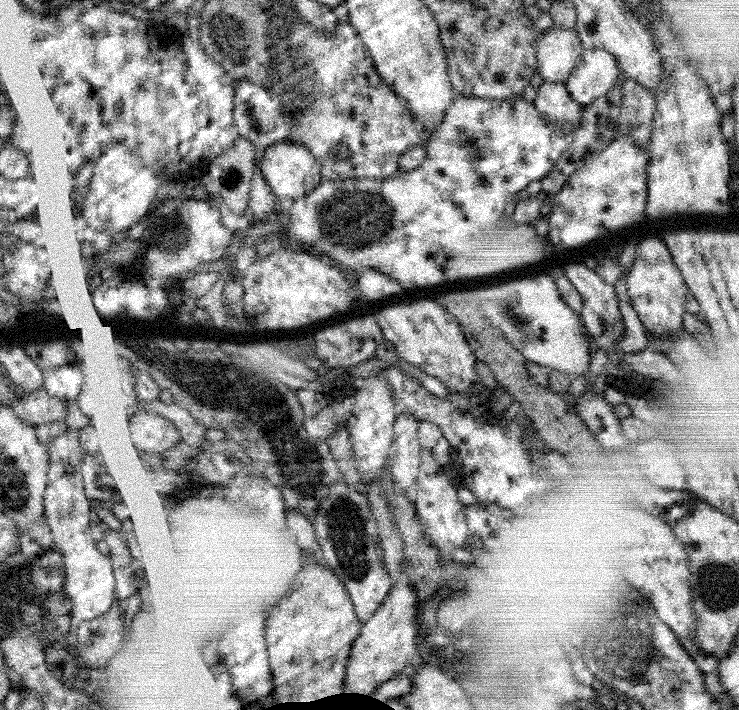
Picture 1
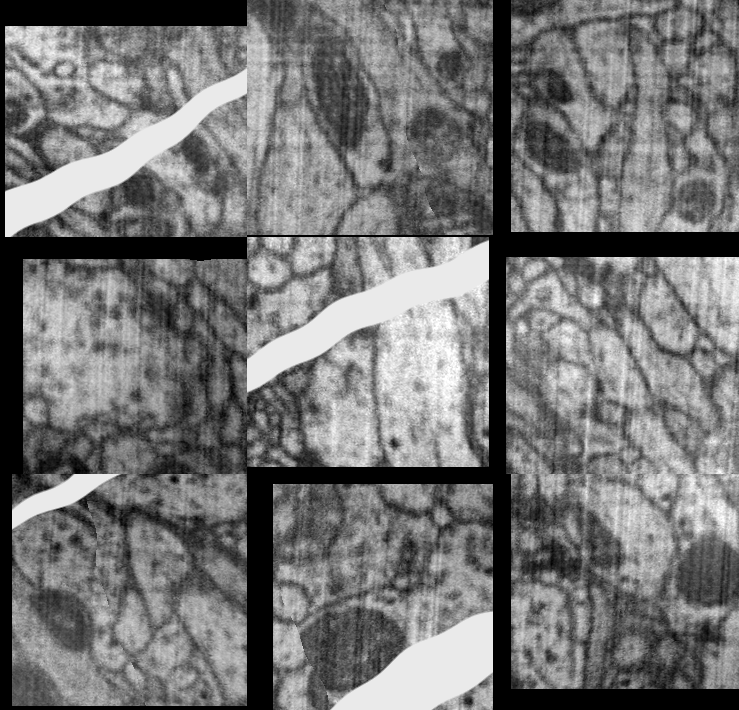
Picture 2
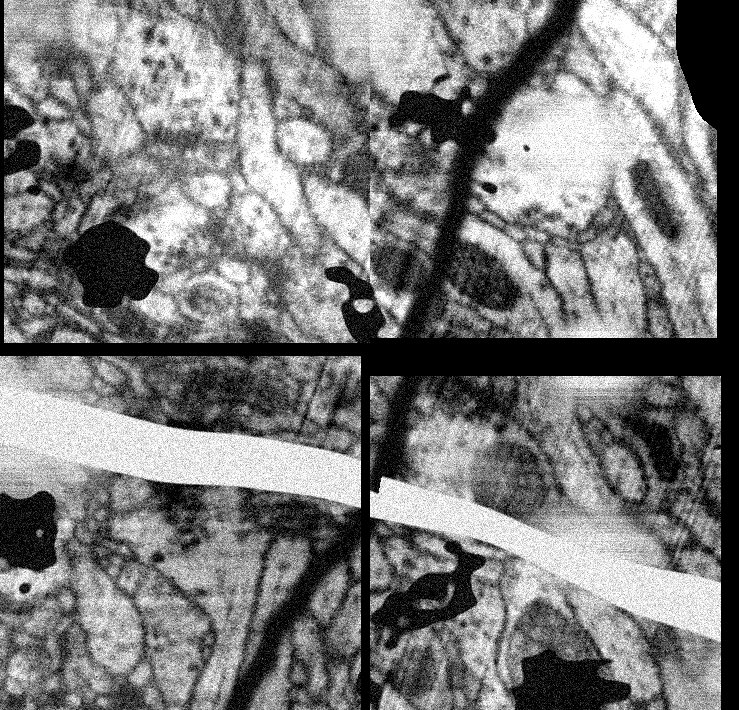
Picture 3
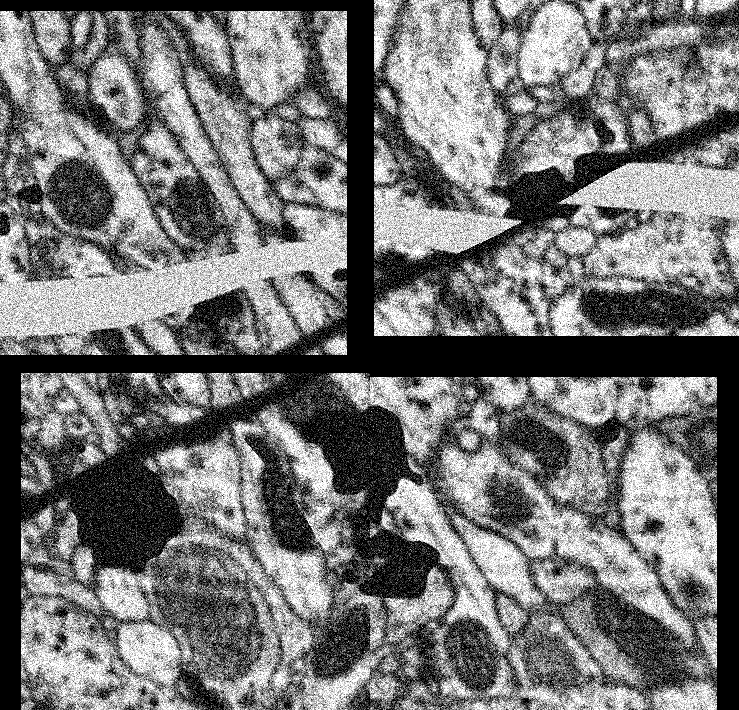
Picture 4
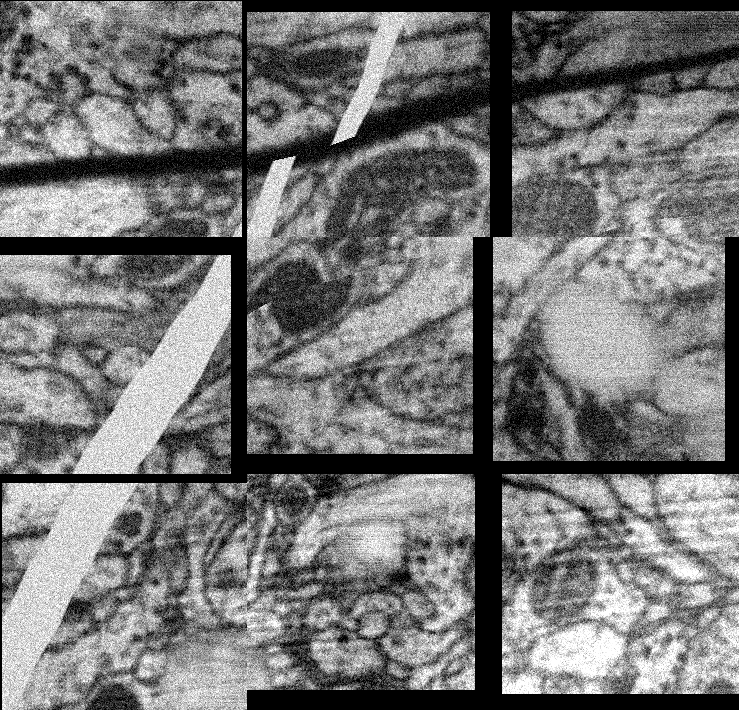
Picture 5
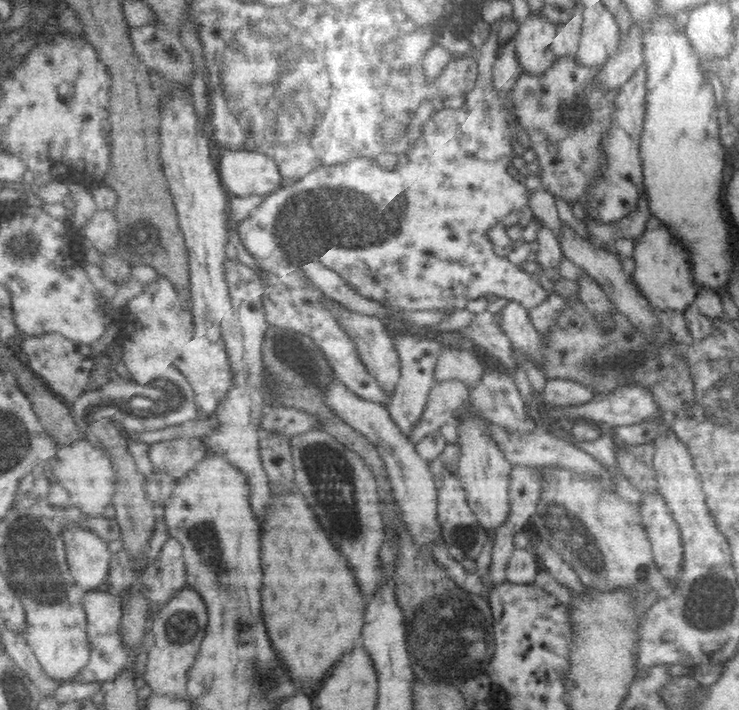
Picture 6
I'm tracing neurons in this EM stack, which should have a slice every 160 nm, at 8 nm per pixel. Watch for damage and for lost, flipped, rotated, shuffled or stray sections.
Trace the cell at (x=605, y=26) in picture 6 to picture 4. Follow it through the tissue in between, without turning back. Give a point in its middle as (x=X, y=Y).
(x=558, y=40)

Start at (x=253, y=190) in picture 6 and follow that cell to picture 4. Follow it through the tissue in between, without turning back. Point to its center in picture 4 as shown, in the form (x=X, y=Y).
(x=277, y=145)

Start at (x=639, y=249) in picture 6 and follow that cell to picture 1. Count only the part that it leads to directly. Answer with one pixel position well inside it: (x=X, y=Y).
(x=656, y=290)

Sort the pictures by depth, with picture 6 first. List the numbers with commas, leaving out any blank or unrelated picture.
6, 2, 1, 3, 5, 4

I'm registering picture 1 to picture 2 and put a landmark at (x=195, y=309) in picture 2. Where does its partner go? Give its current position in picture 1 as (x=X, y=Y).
(x=193, y=51)

